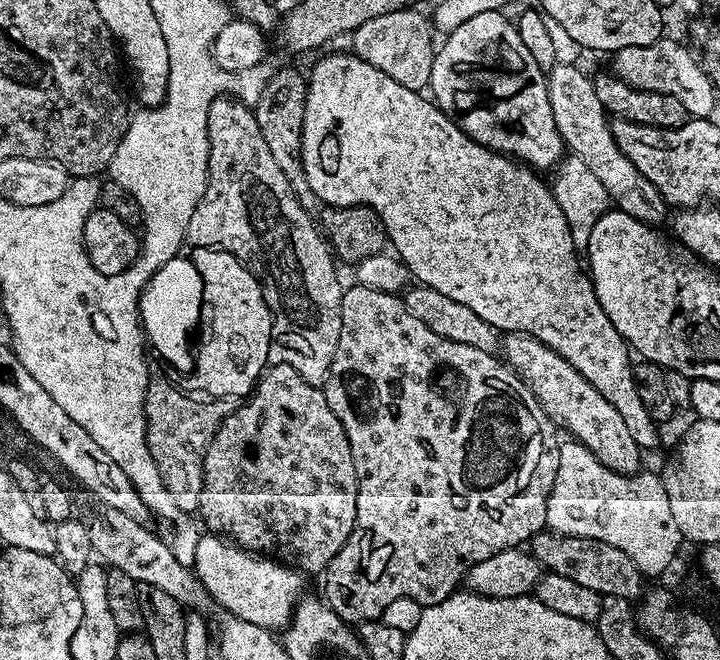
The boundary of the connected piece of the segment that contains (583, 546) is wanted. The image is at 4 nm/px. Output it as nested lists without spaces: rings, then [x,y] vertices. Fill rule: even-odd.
[[[545,530],[532,537],[530,551],[541,569],[562,574],[562,578],[570,578],[594,590],[599,596],[617,596],[636,602],[646,591],[646,576],[641,572],[639,563],[631,551],[619,548],[616,544],[585,536],[560,536],[557,532]]]

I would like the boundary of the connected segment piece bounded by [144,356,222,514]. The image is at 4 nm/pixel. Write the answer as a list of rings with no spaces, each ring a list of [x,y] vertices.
[[[149,357],[148,361],[152,364],[152,384],[144,406],[144,417],[150,456],[154,458],[154,464],[158,467],[163,485],[169,491],[174,506],[178,506],[178,510],[183,512],[196,514],[200,510],[204,489],[205,450],[210,446],[222,418],[216,412],[201,412],[196,402],[183,399],[175,389],[169,387],[169,383],[161,379],[156,368],[158,357]]]

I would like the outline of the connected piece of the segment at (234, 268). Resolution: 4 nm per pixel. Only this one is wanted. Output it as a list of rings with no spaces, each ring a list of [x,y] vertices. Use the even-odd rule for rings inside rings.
[[[209,248],[197,251],[195,255],[191,261],[201,275],[201,282],[209,290],[207,309],[213,320],[207,320],[204,324],[199,371],[192,385],[211,392],[232,392],[236,398],[247,397],[269,367],[272,312],[264,290],[252,269],[229,252]]]

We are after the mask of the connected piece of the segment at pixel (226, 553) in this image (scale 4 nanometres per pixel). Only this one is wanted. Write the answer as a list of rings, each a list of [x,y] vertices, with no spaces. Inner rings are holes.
[[[219,534],[201,535],[196,547],[194,571],[209,597],[215,603],[217,600],[227,615],[269,630],[287,628],[302,599],[300,591],[304,588],[305,577],[297,569],[267,555],[248,552]]]

